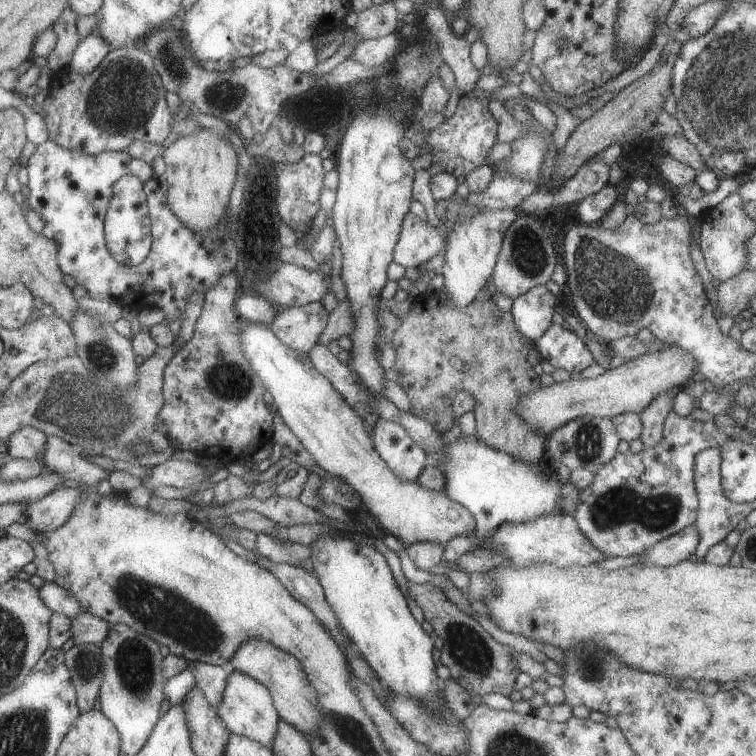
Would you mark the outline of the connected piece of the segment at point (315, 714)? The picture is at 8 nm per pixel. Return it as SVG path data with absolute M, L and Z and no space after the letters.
M253 637L237 648L237 652L231 656L228 669L243 672L265 686L269 690L277 716L297 732L301 732L311 744L311 740L317 736L317 724L321 722L321 706L317 702L317 692L307 682L297 658L269 644L265 638Z

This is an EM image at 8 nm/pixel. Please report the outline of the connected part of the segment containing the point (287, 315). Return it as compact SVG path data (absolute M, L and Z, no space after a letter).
M317 303L291 309L278 308L268 327L285 346L308 353L318 342L327 319L328 313Z

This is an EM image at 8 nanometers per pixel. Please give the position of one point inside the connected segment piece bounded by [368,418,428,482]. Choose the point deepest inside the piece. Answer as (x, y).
(405, 458)

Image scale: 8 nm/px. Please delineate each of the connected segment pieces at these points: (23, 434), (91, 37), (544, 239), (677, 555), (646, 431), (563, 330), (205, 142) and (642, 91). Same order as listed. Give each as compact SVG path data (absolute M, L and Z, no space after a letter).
M23 426L9 434L5 441L8 457L11 459L41 460L45 452L45 436L43 432L31 426Z
M91 31L78 41L68 64L69 69L77 74L91 72L110 50L109 44L96 31Z
M519 213L503 235L503 242L497 254L497 262L490 278L499 294L509 298L517 298L534 286L544 285L555 268L555 252L552 237L543 230L541 222L527 213Z
M691 524L653 544L649 550L641 555L643 565L655 564L655 566L671 566L678 562L687 560L695 552L699 544L699 534L695 524Z
M674 392L659 394L638 414L642 424L639 439L643 448L653 448L663 438L664 420L667 413L672 410L673 395Z
M551 323L541 338L535 340L534 348L538 351L539 359L545 360L553 368L563 368L573 376L594 364L585 343L566 325Z
M202 127L187 136L182 135L163 150L163 176L167 181L166 201L173 216L192 232L209 234L221 218L225 218L229 194L235 180L237 157L231 144L215 132Z
M674 39L667 40L657 62L649 72L620 89L611 100L593 111L589 118L574 128L563 148L554 155L551 178L548 183L550 188L571 178L579 166L591 160L591 156L595 156L611 144L617 144L617 146L634 144L641 137L657 140L661 136L682 136L677 119L668 115L663 109L665 98L671 88L673 63L679 50L681 50L681 43Z

